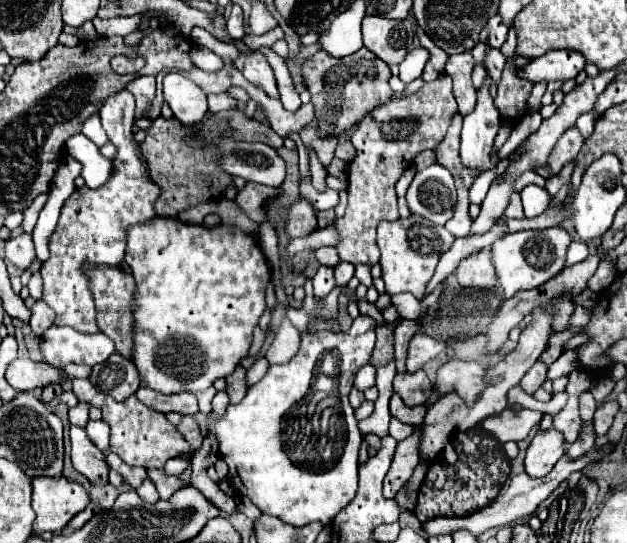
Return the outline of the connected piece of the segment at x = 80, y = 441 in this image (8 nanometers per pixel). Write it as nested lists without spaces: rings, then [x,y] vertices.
[[[70,425],[72,439],[72,465],[78,473],[82,473],[92,485],[108,483],[108,469],[104,463],[102,451],[90,441],[86,431],[78,425]]]

